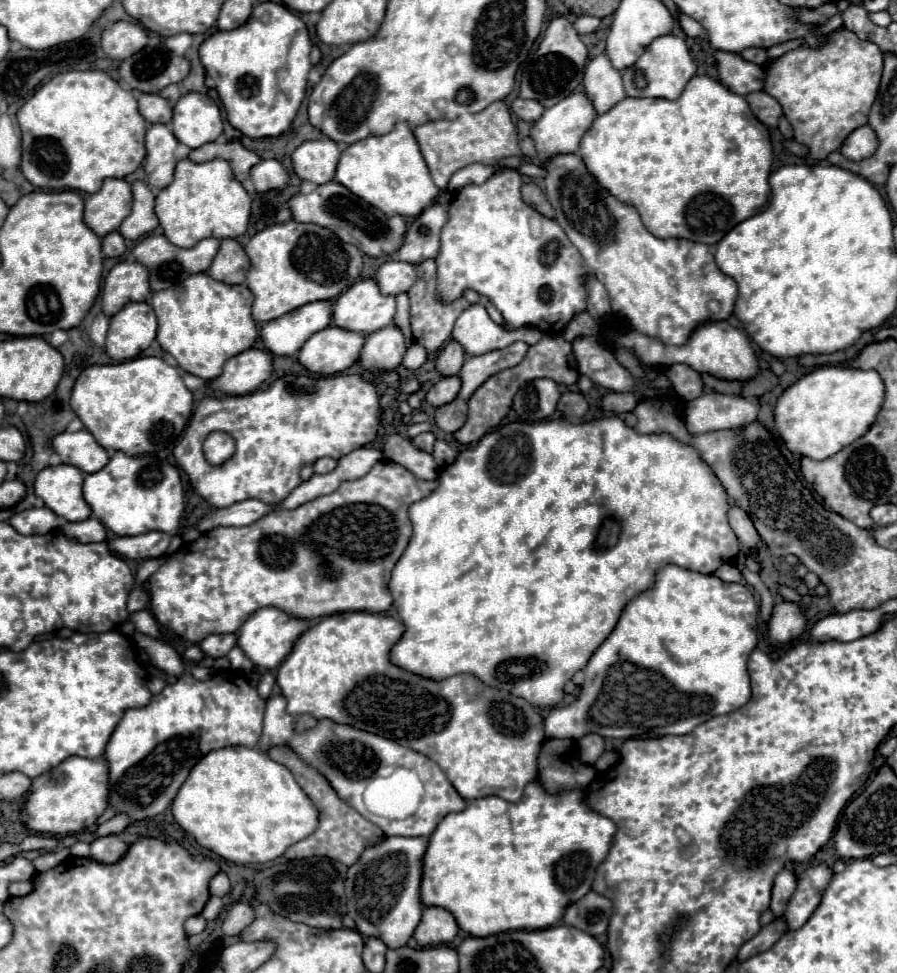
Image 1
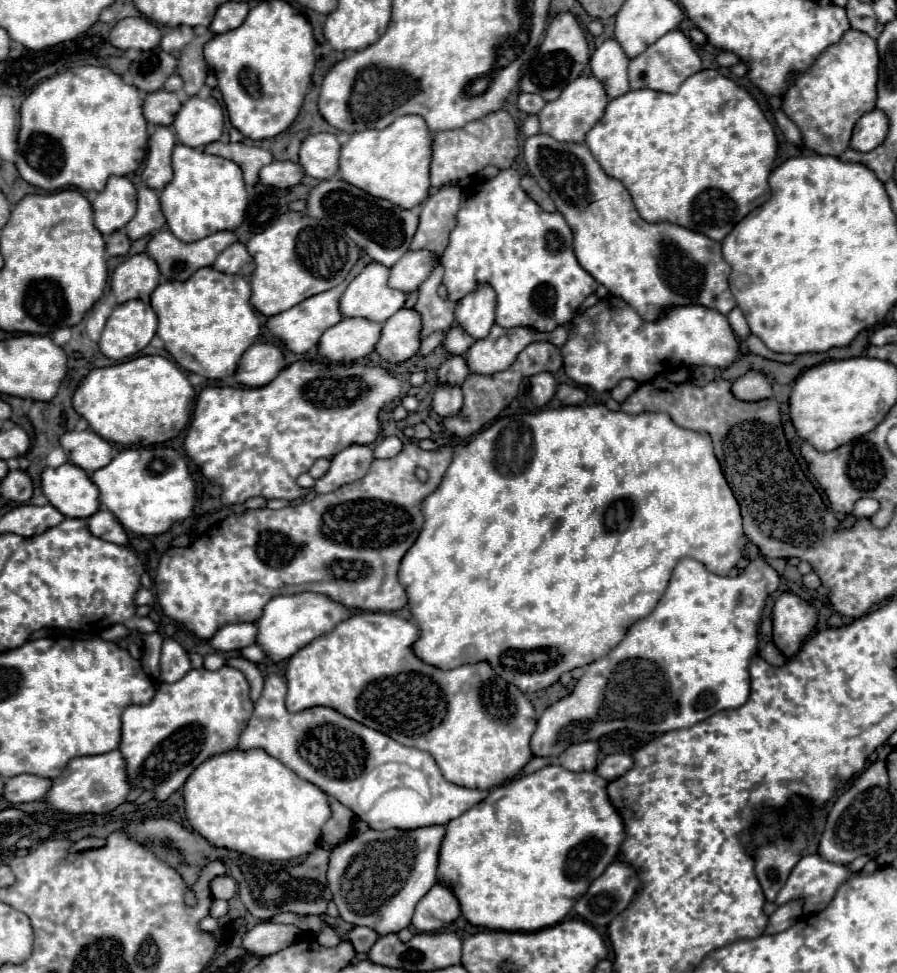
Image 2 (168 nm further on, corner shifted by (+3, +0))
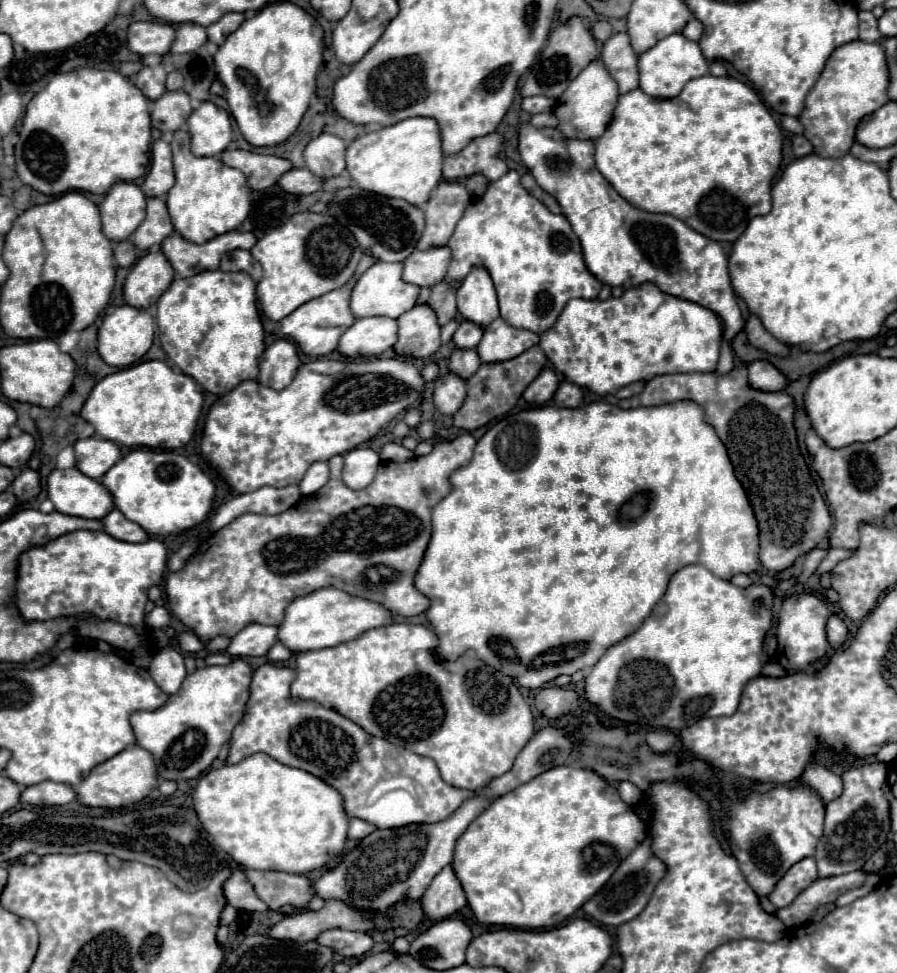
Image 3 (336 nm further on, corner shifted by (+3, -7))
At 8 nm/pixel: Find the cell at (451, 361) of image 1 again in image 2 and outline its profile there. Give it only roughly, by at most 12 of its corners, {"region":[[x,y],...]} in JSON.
{"region":[[452,326],[444,348],[450,356],[464,356],[474,344],[462,328]]}

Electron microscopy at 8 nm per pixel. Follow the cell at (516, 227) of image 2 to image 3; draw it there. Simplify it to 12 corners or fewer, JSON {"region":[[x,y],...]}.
{"region":[[518,171],[470,203],[446,281],[486,267],[502,319],[538,335],[596,299],[566,215]]}

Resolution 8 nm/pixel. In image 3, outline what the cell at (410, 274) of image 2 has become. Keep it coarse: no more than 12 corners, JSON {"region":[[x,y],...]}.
{"region":[[448,245],[414,249],[402,279],[432,287],[446,277]]}

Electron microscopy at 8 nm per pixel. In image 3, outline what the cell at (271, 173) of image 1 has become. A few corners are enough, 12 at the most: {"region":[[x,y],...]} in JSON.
{"region":[[290,169],[278,185],[292,195],[322,189],[324,179],[308,169]]}

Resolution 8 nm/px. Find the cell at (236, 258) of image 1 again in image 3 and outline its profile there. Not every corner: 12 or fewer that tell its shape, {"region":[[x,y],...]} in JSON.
{"region":[[244,249],[226,253],[222,271],[246,271],[254,281],[262,277],[260,263]]}

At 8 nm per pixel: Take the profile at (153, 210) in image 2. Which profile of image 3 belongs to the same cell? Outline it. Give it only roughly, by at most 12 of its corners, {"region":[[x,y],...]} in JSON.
{"region":[[148,199],[146,219],[130,241],[142,251],[174,233],[166,201]]}

